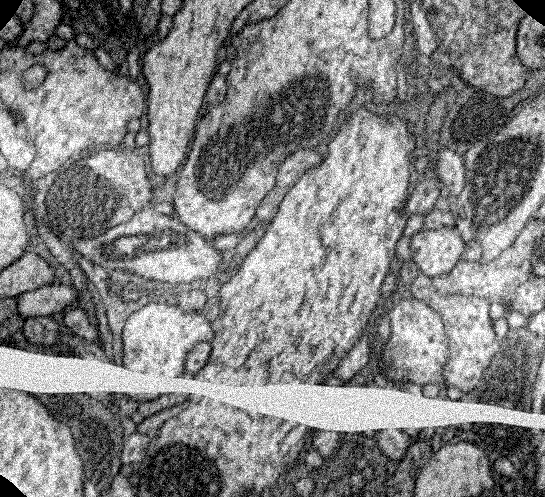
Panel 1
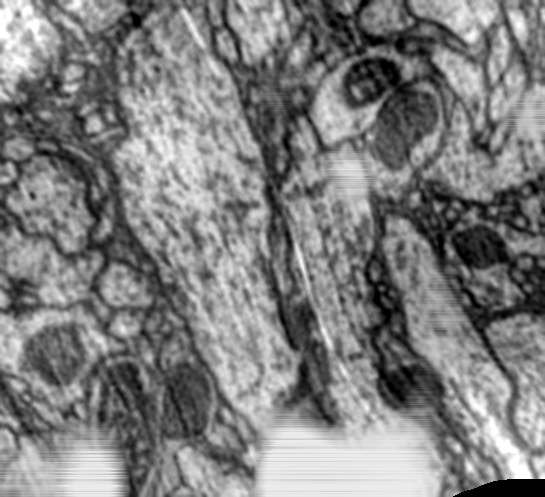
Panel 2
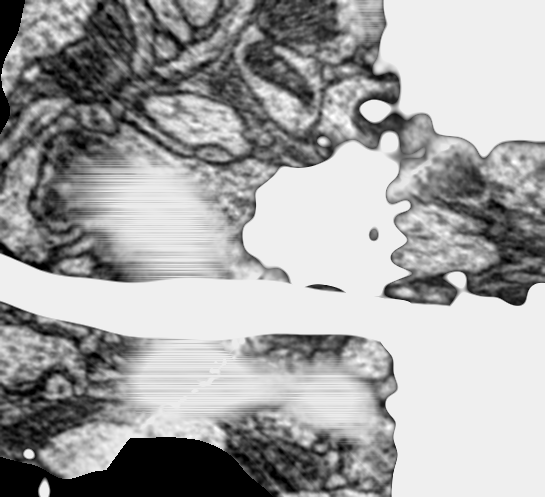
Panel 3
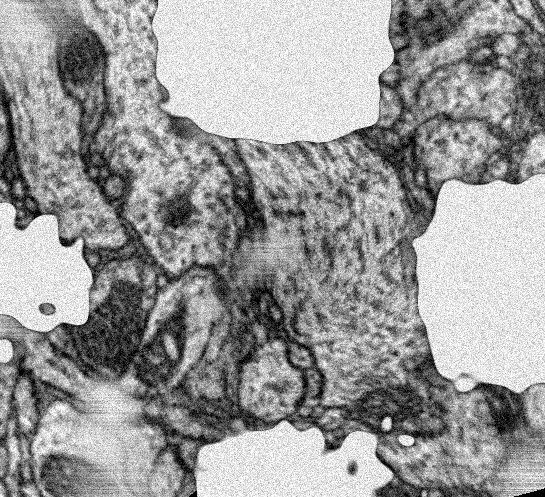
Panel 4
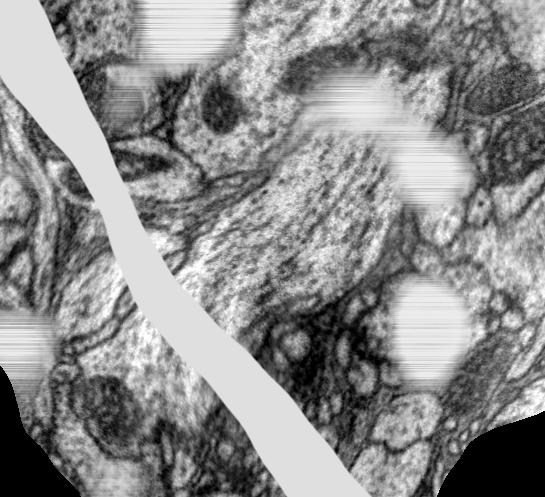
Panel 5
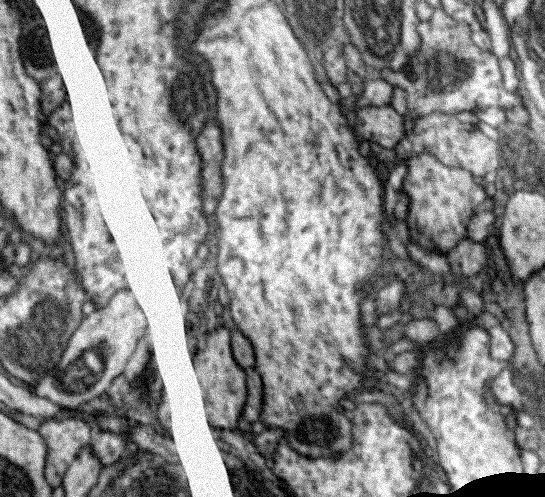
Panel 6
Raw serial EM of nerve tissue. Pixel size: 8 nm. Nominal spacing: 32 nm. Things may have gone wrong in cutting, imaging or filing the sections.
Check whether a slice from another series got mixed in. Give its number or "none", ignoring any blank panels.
none

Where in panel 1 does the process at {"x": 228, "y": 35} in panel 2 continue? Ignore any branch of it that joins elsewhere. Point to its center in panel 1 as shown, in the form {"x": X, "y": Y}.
{"x": 200, "y": 354}

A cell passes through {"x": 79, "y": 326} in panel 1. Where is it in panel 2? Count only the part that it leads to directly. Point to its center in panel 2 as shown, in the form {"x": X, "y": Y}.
{"x": 343, "y": 0}

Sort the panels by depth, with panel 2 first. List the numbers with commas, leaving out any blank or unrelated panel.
2, 6, 4, 5, 3, 1

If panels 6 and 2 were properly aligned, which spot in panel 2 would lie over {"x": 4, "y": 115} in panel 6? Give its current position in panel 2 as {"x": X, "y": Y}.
{"x": 440, "y": 317}

